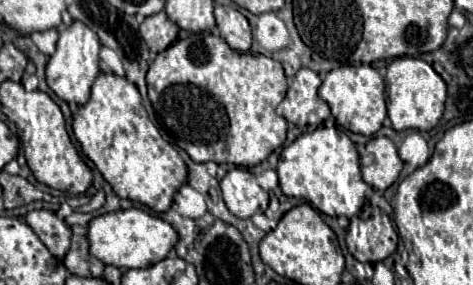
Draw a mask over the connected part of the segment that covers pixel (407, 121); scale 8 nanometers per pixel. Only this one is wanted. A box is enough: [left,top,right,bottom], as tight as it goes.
[385,57,447,131]

